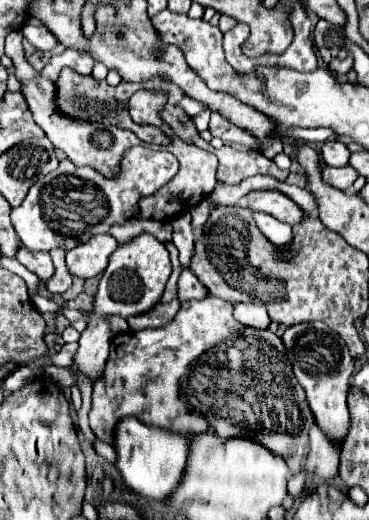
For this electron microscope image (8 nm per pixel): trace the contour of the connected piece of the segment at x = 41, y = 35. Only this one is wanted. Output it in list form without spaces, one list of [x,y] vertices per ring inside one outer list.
[[[25,26],[23,36],[41,52],[49,52],[57,46],[57,38],[45,26]]]

